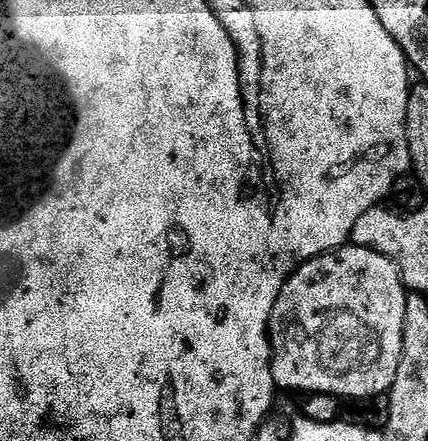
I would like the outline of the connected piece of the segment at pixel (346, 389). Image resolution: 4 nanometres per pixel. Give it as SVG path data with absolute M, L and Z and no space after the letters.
M347 244L340 247L339 250L332 250L329 254L321 254L312 260L303 262L290 275L272 308L274 314L274 350L278 350L278 358L276 359L278 380L276 382L282 382L282 386L306 386L306 395L324 392L343 400L349 400L349 398L374 398L377 394L385 395L392 388L392 384L396 380L396 372L400 368L407 297L408 291L402 282L402 274L396 268L396 264L392 264L392 260L380 256L380 252L375 250Z

